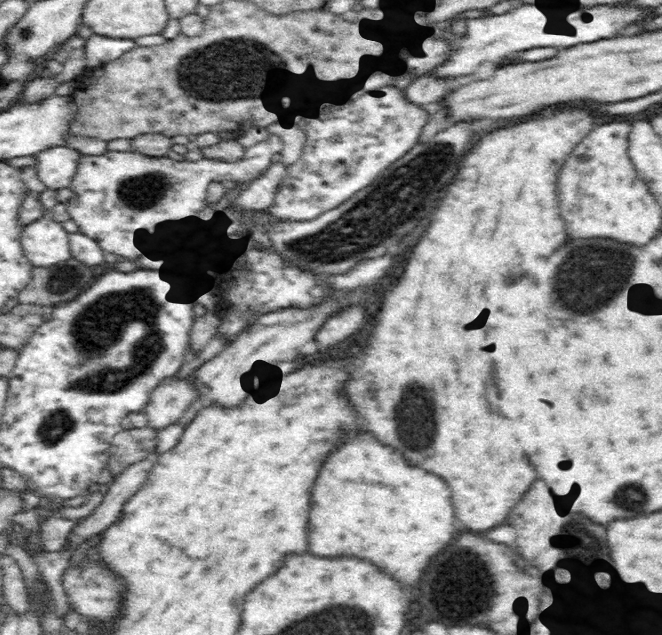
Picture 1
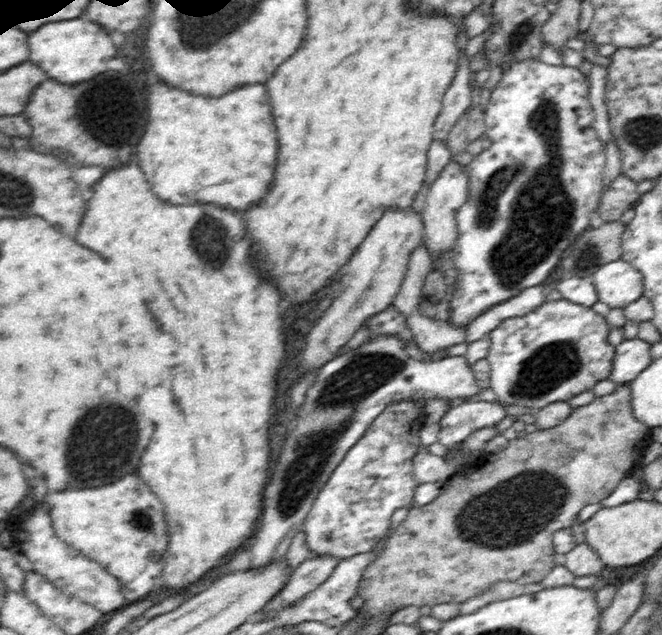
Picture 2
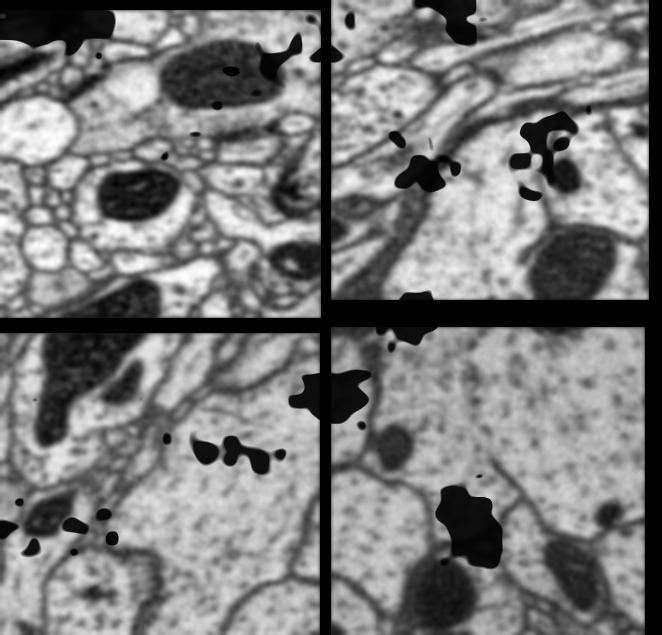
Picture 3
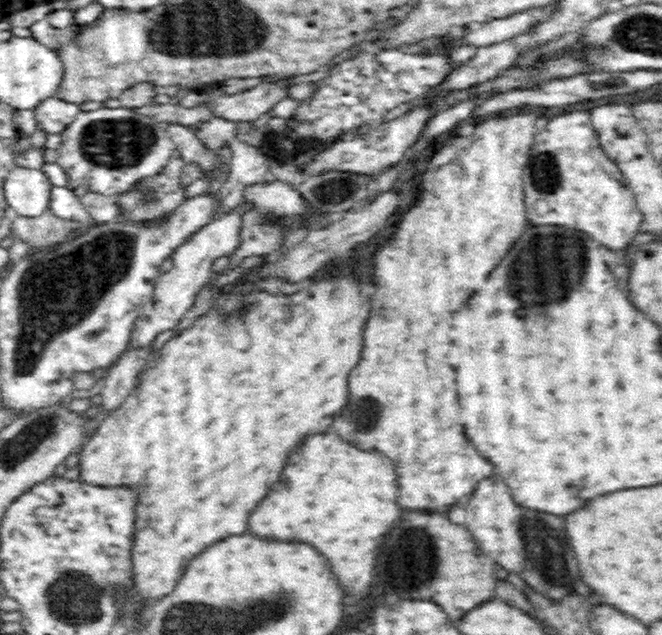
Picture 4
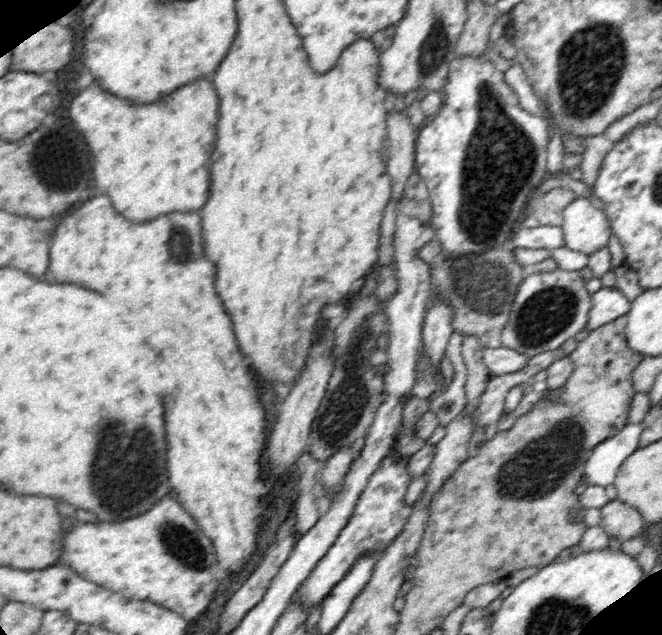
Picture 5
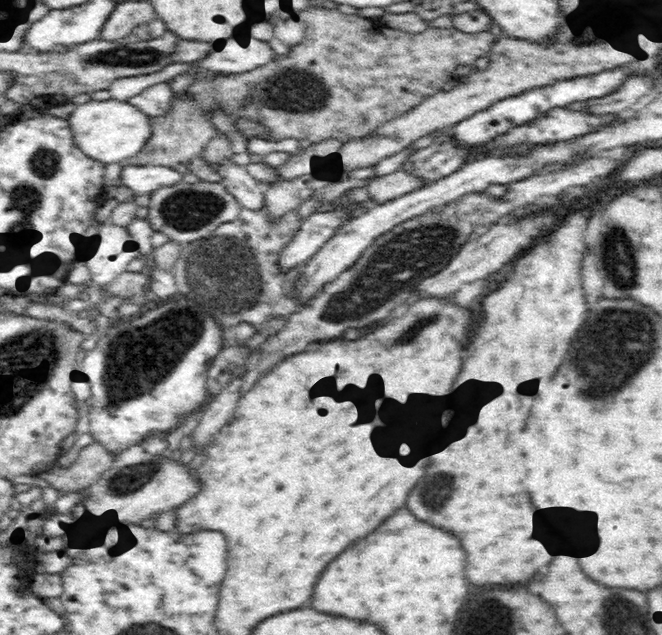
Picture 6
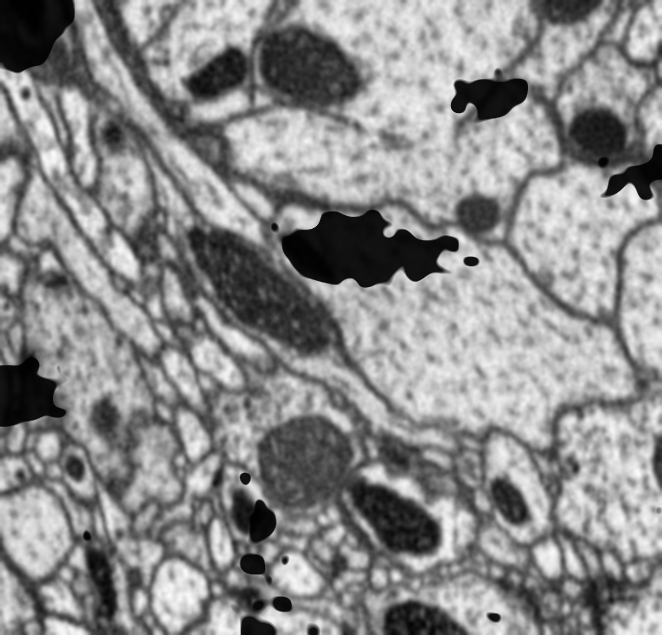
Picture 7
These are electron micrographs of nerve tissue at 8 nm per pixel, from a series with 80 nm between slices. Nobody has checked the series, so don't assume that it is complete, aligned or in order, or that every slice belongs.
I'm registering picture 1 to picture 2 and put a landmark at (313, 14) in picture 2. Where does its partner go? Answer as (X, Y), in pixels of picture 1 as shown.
(236, 606)

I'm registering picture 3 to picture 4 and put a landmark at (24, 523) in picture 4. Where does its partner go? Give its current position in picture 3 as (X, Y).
(63, 586)

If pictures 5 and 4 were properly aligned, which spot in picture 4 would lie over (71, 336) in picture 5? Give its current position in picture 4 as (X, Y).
(508, 417)

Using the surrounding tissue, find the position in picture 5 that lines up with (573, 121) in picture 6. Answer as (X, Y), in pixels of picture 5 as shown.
(291, 615)

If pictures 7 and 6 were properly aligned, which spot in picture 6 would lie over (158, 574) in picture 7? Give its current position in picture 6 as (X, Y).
(144, 114)

